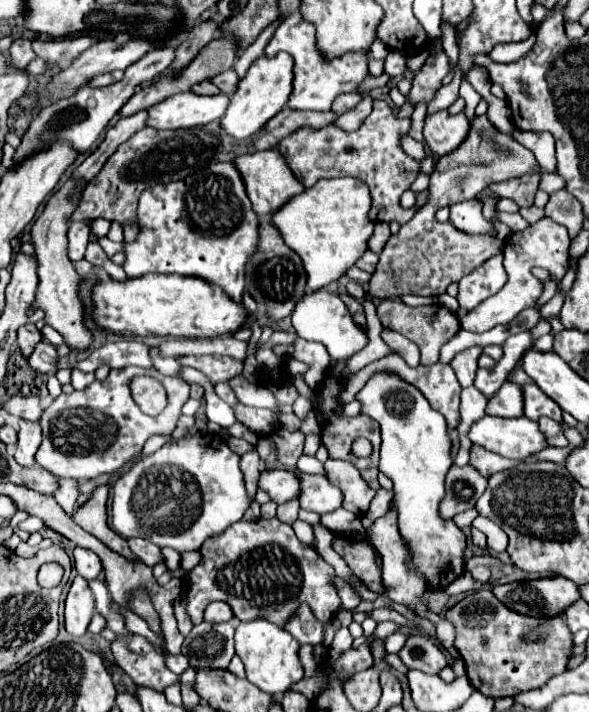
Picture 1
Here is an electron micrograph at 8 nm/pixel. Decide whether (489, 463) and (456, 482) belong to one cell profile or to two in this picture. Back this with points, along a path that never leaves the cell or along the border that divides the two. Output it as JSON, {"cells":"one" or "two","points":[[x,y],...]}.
{"cells":"two","points":[[469,464],[472,464],[486,479],[488,479]]}

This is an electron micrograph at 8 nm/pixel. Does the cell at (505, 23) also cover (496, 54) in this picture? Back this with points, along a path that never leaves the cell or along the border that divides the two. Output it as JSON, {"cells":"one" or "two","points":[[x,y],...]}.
{"cells":"two","points":[[489,55],[497,44],[524,42],[535,34]]}

